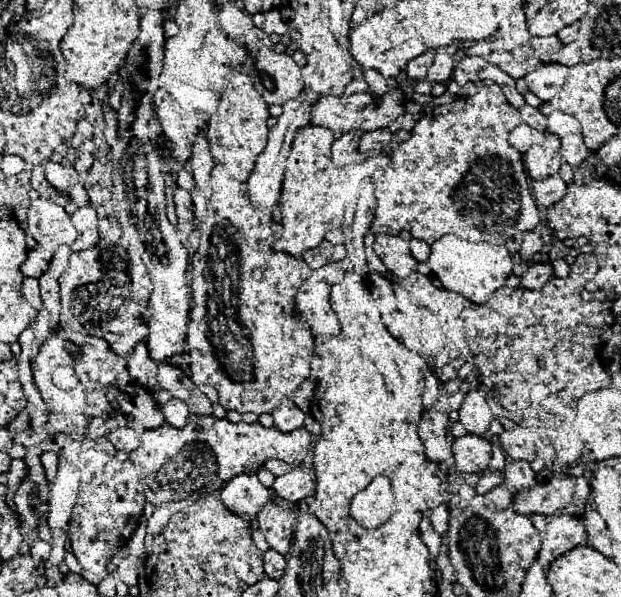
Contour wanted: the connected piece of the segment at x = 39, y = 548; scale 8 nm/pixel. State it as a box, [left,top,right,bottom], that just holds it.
[29,540,51,562]

